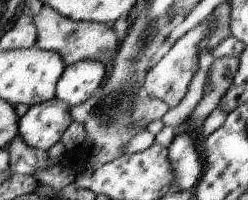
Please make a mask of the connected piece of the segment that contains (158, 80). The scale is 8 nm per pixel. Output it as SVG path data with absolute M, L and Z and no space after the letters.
M206 19L196 26L196 28L192 28L190 32L186 32L174 46L167 48L156 59L155 63L148 69L143 80L144 90L146 90L148 96L158 98L158 100L165 102L170 109L180 104L182 98L186 96L192 78L194 78L194 74L196 74L199 67L198 44L208 34L210 34L210 20Z

